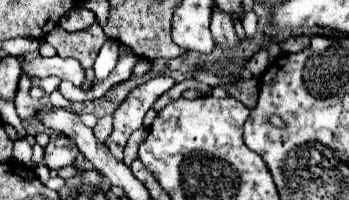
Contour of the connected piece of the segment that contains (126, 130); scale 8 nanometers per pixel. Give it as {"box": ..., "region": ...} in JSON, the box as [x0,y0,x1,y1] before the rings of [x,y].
{"box":[106,75,176,161],"region":[[[160,75],[154,77],[142,85],[138,85],[136,89],[130,91],[130,95],[126,97],[126,101],[116,109],[114,113],[114,131],[112,135],[106,139],[106,147],[110,149],[110,153],[118,159],[124,161],[124,145],[128,141],[128,137],[142,127],[142,119],[146,115],[146,111],[152,107],[152,103],[164,95],[176,81],[168,75]]]}

